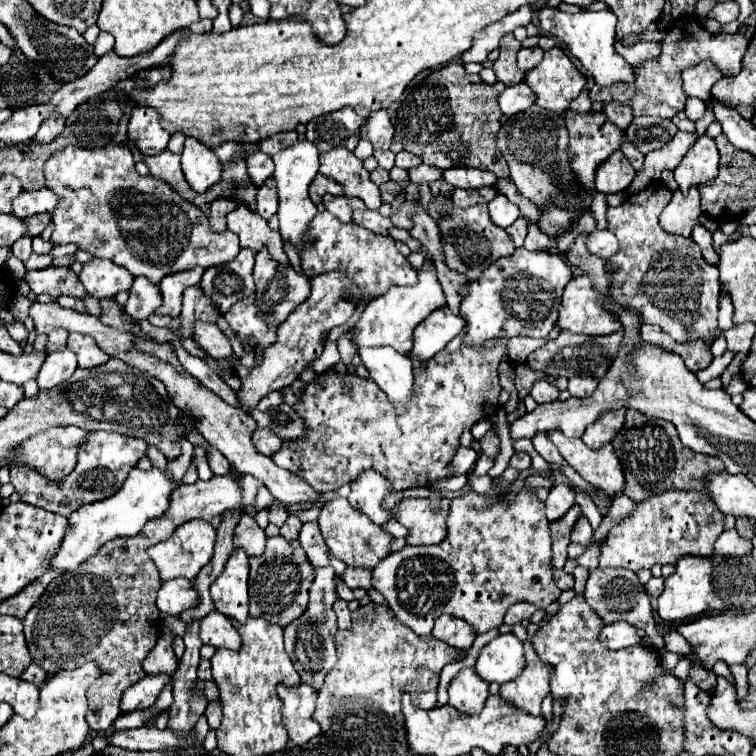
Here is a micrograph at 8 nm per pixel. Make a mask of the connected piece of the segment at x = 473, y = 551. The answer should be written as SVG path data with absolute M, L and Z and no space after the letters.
M492 480L492 490L484 496L484 494L476 494L474 490L470 490L468 494L464 496L458 496L450 502L450 514L448 514L448 534L446 538L436 544L436 546L406 546L398 552L392 552L388 554L388 558L384 558L384 562L380 562L380 566L376 566L376 570L372 570L372 588L378 590L384 600L388 602L388 606L394 610L396 618L406 624L408 628L412 628L416 634L430 634L432 632L432 626L434 626L434 620L440 616L440 614L450 614L450 616L456 616L456 618L462 618L466 620L470 626L474 626L474 630L478 634L484 634L492 628L498 628L504 620L504 614L506 610L516 604L516 602L530 602L534 604L536 608L546 608L548 604L556 602L558 596L562 594L560 588L554 584L554 578L552 578L552 564L550 564L550 528L548 528L548 518L544 514L544 502L540 502L534 494L532 488L528 486L522 486L516 494L514 500L506 502L504 496L510 492L510 484L508 482L500 482L500 480Z

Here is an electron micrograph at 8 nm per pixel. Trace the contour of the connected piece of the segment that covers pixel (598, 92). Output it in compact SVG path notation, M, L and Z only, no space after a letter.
M684 18L678 20L672 26L672 32L666 34L662 42L662 54L656 60L648 60L642 68L634 68L636 80L634 84L614 84L614 86L592 86L590 88L590 100L592 102L610 102L618 100L620 104L626 104L632 108L634 116L662 116L662 118L674 118L680 110L684 110L686 94L682 90L682 78L680 74L686 68L692 68L700 64L702 60L712 60L716 66L720 66L724 76L732 76L740 72L742 56L748 48L748 40L744 34L710 34L704 30L696 20Z

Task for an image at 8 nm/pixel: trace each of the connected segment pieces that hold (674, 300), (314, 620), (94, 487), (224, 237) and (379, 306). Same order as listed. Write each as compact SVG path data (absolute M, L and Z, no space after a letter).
M652 182L650 190L640 192L634 200L626 200L616 208L608 208L608 230L616 234L620 242L620 252L608 258L608 266L612 266L612 296L618 304L636 308L642 322L660 326L666 334L670 334L676 342L692 342L692 338L704 338L708 346L716 340L718 330L718 298L720 298L720 280L716 266L704 262L700 248L692 238L666 234L660 224L658 216L670 202L672 192L662 182Z
M332 566L326 568L314 568L314 582L310 586L310 604L306 612L294 620L290 626L284 628L284 646L286 652L300 674L302 682L312 686L316 692L320 690L326 674L336 666L336 646L334 646L334 636L336 636L336 614L332 610L334 600L338 598L336 594L336 584L334 584L334 570Z
M104 430L90 432L90 436L86 438L86 450L82 448L78 452L78 464L76 464L74 472L60 484L48 482L38 472L34 472L26 466L14 466L10 470L10 476L12 476L10 482L14 484L22 502L40 506L40 508L56 512L60 516L70 516L80 504L90 504L90 502L104 500L104 498L110 498L112 494L116 494L116 490L120 490L120 486L124 484L128 472L132 468L136 468L138 460L142 460L146 456L146 450L148 450L148 444L140 438L120 436L120 434L112 434L112 432L104 432Z
M106 144L102 148L80 148L66 146L54 152L44 164L46 188L54 190L58 196L58 206L52 212L56 244L78 244L80 250L88 250L96 258L112 260L114 264L126 268L132 276L146 276L150 282L158 284L164 276L182 270L192 270L196 266L210 268L230 262L240 252L238 238L232 232L216 234L208 226L208 218L180 194L176 194L164 180L154 176L140 176L134 168L132 152L126 146Z
M430 260L424 262L424 266L418 270L418 282L414 286L392 286L386 294L380 298L374 298L360 320L354 326L354 346L366 348L366 346L392 346L400 354L408 354L412 350L412 332L414 328L434 310L444 308L446 298L442 292L442 286L436 276L436 268Z

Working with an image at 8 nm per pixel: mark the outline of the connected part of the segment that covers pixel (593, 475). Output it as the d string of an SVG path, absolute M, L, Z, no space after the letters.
M550 432L550 440L560 450L562 458L596 490L616 496L624 490L624 472L612 444L590 450L580 438L568 438L562 432Z

